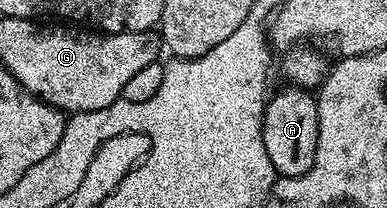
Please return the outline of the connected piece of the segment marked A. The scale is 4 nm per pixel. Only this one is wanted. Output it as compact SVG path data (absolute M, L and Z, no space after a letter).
M285 87L266 102L262 116L264 151L272 159L275 174L284 177L302 177L316 159L316 139L318 138L318 102L313 92L297 87Z

